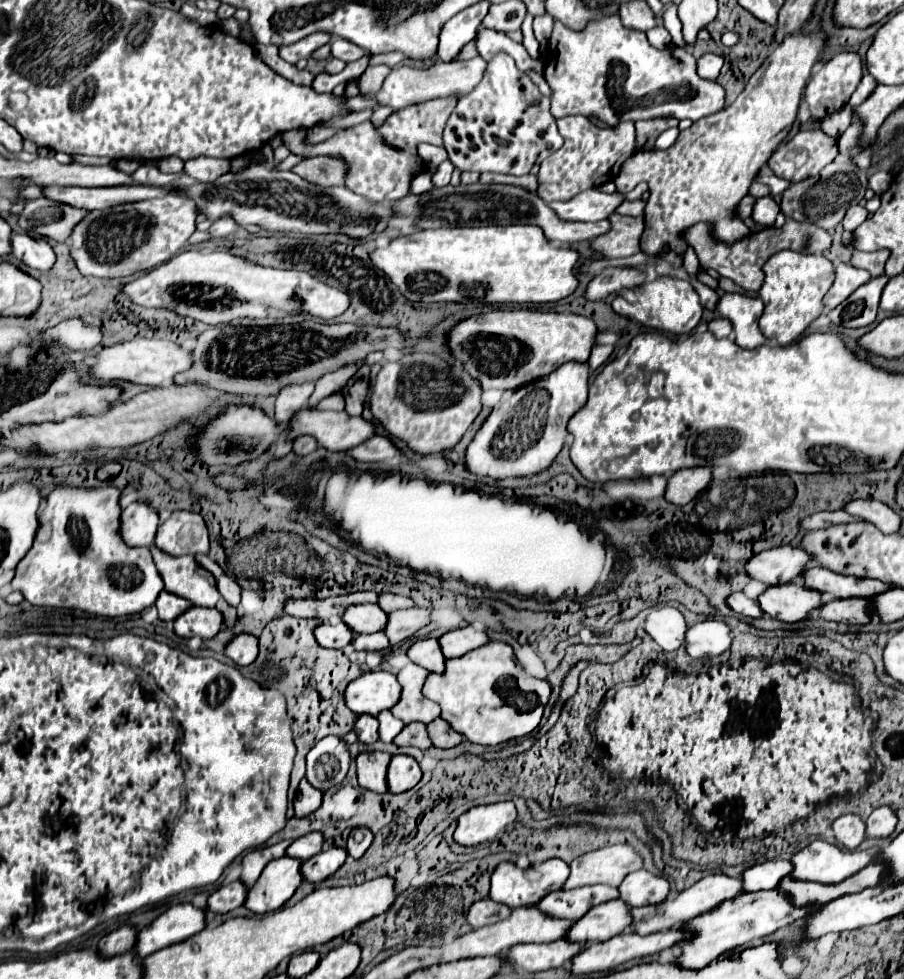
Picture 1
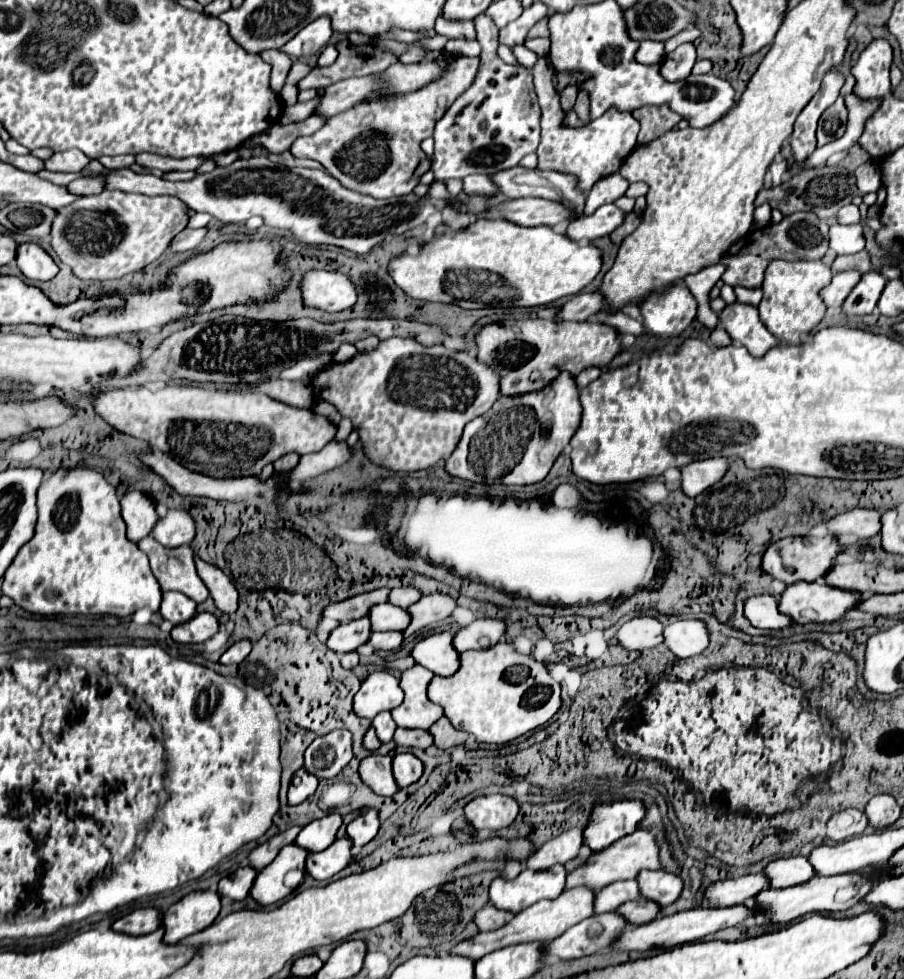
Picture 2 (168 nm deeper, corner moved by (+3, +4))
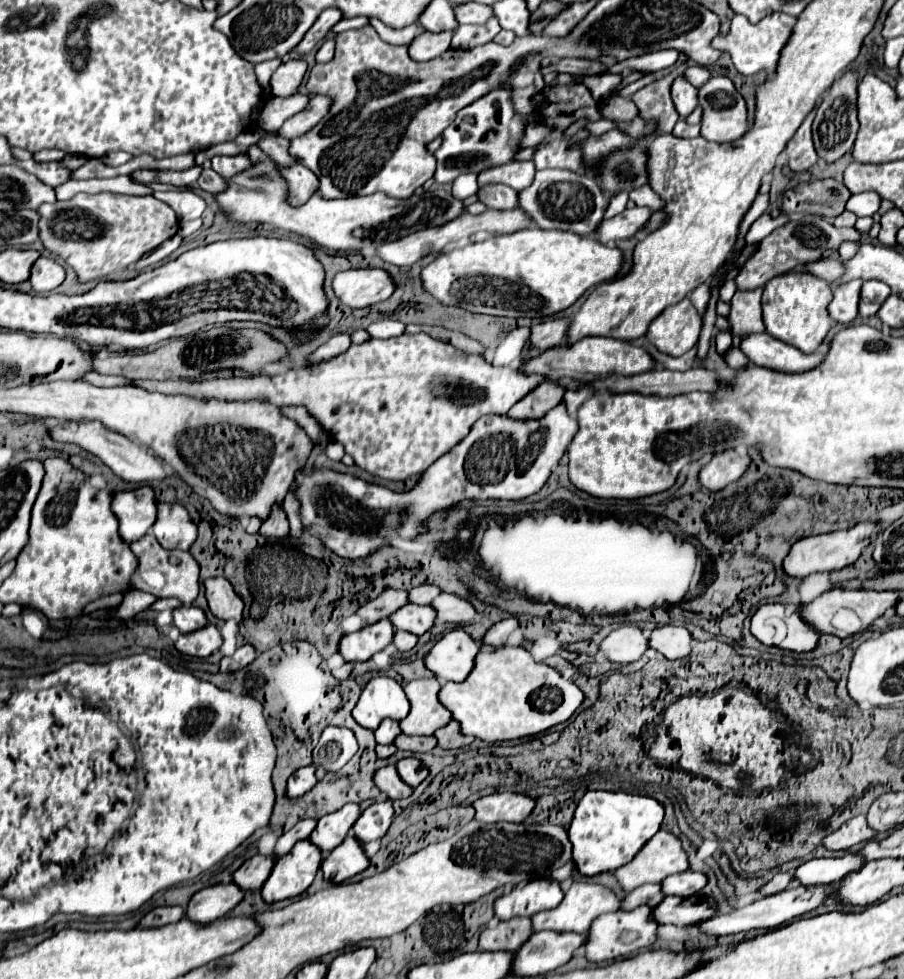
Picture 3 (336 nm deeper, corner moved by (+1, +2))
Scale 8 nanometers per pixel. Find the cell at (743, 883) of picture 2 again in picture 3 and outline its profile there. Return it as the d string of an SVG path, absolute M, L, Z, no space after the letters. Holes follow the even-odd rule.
M777 873L763 889L759 889L761 895L771 895L771 893L779 893L783 889L787 889L789 885L793 885L793 873Z

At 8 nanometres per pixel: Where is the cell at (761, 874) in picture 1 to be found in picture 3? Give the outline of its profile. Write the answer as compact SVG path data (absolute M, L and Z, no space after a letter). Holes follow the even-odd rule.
M847 853L841 859L811 859L795 869L795 881L801 885L833 885L847 873L859 871L867 859L859 853Z

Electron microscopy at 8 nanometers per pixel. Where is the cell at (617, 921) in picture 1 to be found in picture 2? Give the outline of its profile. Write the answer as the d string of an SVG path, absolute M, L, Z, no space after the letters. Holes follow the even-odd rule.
M647 899L629 901L629 903L621 905L621 909L617 909L617 913L625 913L625 921L629 921L629 925L647 923L655 917L657 911L659 911L659 905L653 901L647 901Z

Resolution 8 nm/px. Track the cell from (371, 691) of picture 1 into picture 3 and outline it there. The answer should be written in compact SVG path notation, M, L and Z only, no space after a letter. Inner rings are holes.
M375 677L361 691L359 703L353 709L353 719L375 731L383 719L401 721L409 715L409 701L403 687L391 677Z

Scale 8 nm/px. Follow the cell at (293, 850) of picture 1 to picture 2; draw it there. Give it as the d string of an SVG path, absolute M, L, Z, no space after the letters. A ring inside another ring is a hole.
M333 813L333 815L327 815L323 819L317 819L317 821L305 825L301 829L301 833L297 835L295 845L303 847L307 851L323 851L323 849L327 849L335 841L335 833L341 827L341 821L343 821L341 815Z

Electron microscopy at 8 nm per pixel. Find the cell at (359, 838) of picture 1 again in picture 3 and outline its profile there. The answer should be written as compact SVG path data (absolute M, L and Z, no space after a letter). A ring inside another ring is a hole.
M375 801L373 805L369 805L361 817L357 819L357 823L353 825L353 831L357 835L357 839L361 843L369 843L373 839L381 839L393 819L393 805L391 801Z

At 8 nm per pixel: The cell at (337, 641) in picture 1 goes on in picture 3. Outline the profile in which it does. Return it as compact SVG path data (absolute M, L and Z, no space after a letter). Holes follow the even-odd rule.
M389 619L377 621L375 625L369 625L357 633L349 633L341 639L339 653L345 661L367 661L375 653L383 651L387 645L391 645L395 629Z

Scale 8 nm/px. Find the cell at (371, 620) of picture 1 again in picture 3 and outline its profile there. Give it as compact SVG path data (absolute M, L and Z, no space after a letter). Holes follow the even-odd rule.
M409 603L407 607L401 607L399 611L395 611L391 615L391 621L393 621L395 629L423 635L435 625L435 609L429 605Z

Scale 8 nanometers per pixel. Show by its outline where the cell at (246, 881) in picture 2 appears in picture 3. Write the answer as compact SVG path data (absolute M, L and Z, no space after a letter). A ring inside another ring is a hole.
M255 855L235 871L233 881L245 891L259 889L267 881L275 861L275 855Z

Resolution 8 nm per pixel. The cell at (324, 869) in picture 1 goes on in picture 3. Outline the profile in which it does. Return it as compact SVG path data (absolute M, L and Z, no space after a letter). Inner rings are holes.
M347 835L347 839L339 847L335 847L321 863L325 879L331 883L343 883L345 879L365 871L367 867L369 857L365 855L363 845L359 845L359 839L355 839L355 835Z

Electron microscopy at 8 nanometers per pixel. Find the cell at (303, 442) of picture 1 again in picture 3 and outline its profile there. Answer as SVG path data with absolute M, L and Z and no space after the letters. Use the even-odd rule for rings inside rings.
M273 511L273 515L261 525L259 535L265 539L273 539L273 541L281 541L289 535L289 523L285 517L285 511Z

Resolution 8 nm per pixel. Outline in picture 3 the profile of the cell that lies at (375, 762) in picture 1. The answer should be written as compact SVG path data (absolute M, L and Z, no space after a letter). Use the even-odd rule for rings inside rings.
M387 765L375 773L375 785L387 793L389 799L403 799L413 793L413 787L409 787L405 781L401 781L395 765Z

